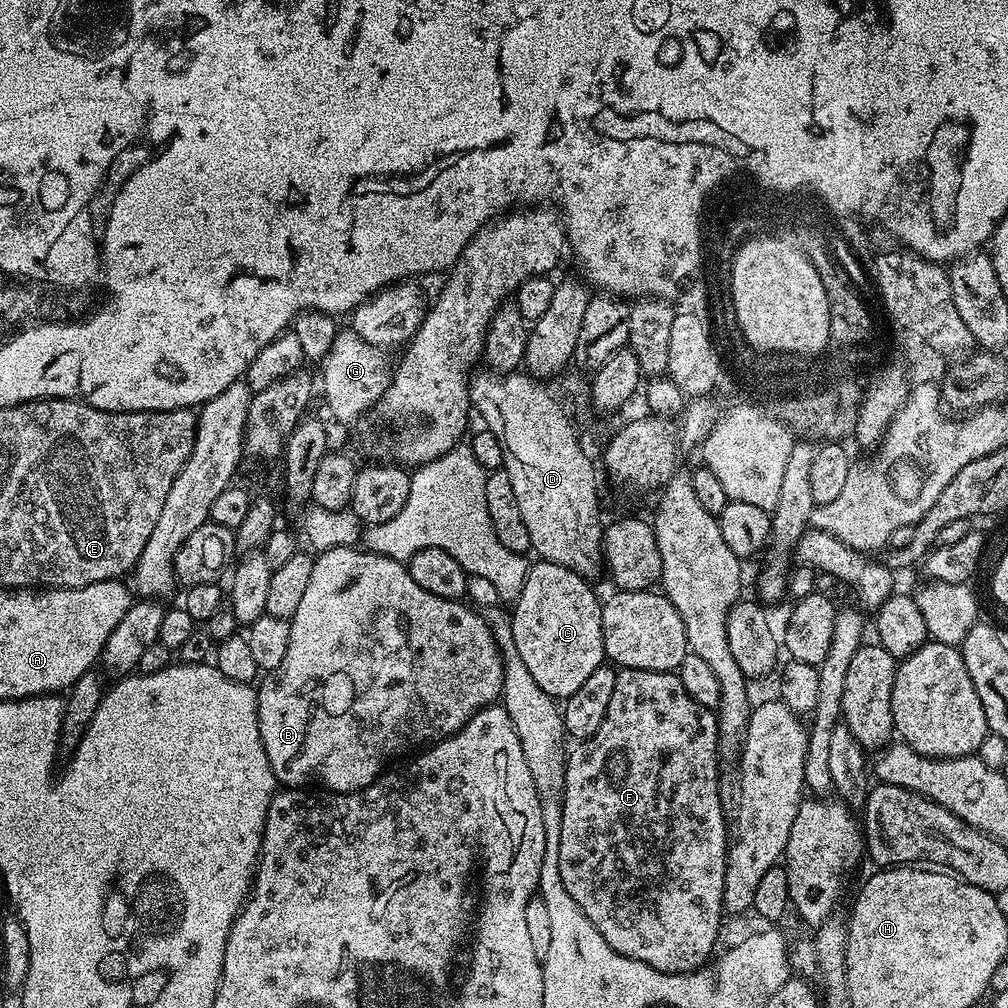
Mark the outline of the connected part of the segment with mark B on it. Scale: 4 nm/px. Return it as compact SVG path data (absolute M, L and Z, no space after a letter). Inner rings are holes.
M363 547L355 548L335 548L334 550L326 550L319 553L313 559L312 569L310 570L310 582L306 585L306 590L302 593L302 598L298 601L298 610L294 610L290 621L290 646L286 646L286 655L282 658L282 662L278 662L278 666L273 672L267 673L263 677L264 685L259 685L256 694L256 713L258 714L258 730L262 738L262 746L266 750L266 758L270 762L270 770L276 775L277 781L281 785L290 788L304 788L311 780L317 780L321 789L329 792L360 792L363 788L369 788L376 781L376 777L385 771L387 760L392 760L395 756L400 756L403 752L411 753L415 746L416 740L428 740L424 742L435 742L443 737L451 736L453 732L457 732L460 727L467 722L476 712L481 712L483 708L495 705L501 699L504 690L504 661L500 654L500 648L496 645L496 639L492 633L491 623L487 619L484 620L476 612L475 607L469 606L467 603L459 600L447 600L438 594L430 594L430 590L422 590L422 586L418 586L418 582L414 582L414 578L410 578L407 567L403 563L395 560L384 560L377 552L370 552Z

